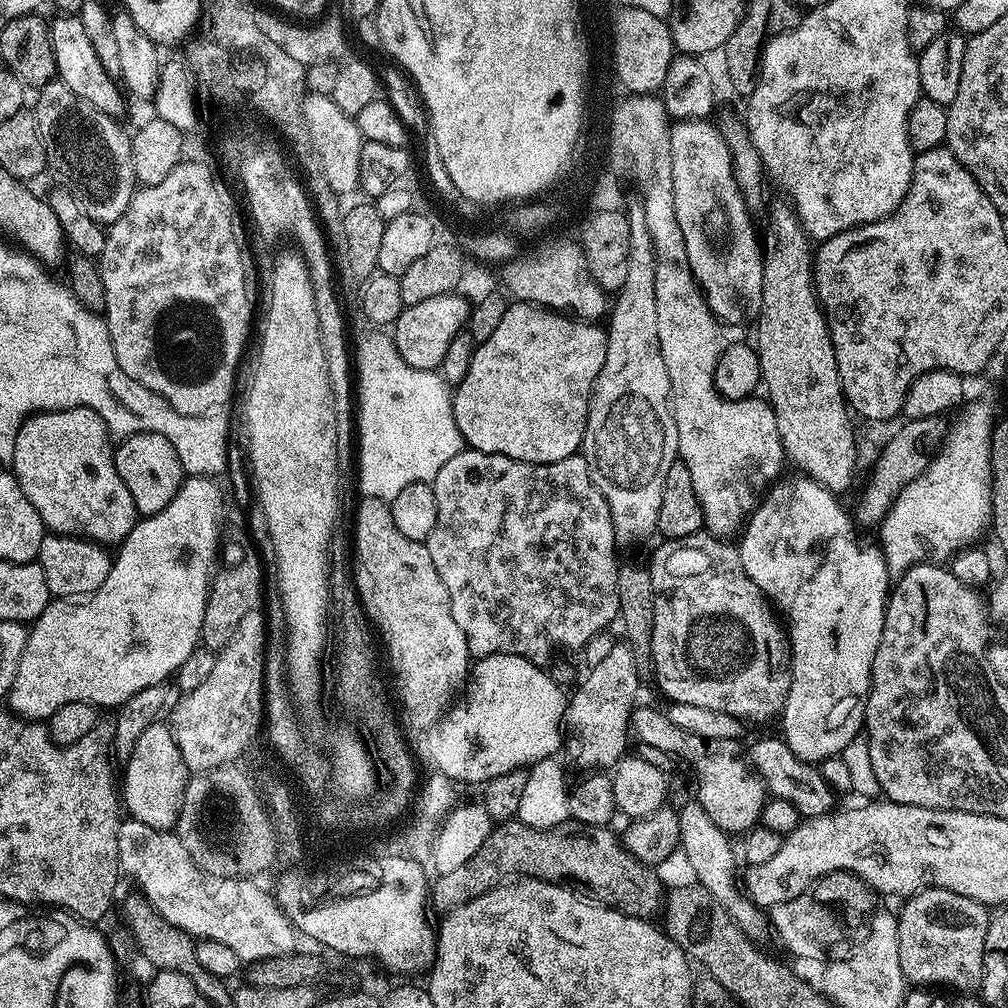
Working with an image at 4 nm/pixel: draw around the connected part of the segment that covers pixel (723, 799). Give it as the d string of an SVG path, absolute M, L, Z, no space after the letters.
M643 706L633 711L631 727L637 741L661 746L673 744L670 748L672 756L692 763L692 772L696 775L695 799L700 801L702 810L710 814L714 826L729 834L735 832L744 834L757 827L766 803L766 787L763 777L746 759L745 749L744 752L740 749L739 739L703 740L674 726L668 716L661 711L651 712Z

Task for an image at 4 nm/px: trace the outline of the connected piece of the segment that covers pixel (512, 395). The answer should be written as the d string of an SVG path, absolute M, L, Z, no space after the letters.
M509 303L502 322L486 342L472 349L470 370L452 392L454 422L465 445L527 464L549 464L581 451L592 385L606 362L608 333L599 323L573 318L538 304Z

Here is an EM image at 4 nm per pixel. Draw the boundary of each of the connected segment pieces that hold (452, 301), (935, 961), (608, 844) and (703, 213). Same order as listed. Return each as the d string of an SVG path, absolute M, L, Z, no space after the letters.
M460 294L426 298L426 302L407 305L390 332L398 354L402 354L405 362L418 370L439 369L454 334L467 325L469 311L469 301L464 301Z
M924 888L920 892L905 899L901 912L897 913L898 940L899 940L899 965L907 981L940 980L958 990L966 990L979 985L984 965L985 938L990 923L987 905L974 902L965 895L956 894L954 891L941 888Z
M520 819L505 820L493 827L492 833L482 843L482 848L468 862L455 868L450 873L437 875L430 884L430 908L439 914L453 912L458 906L486 894L491 888L499 888L505 882L515 881L517 878L531 878L544 880L548 884L563 884L575 886L577 889L589 888L599 903L607 908L618 910L627 916L639 920L651 921L662 912L662 905L666 900L666 887L660 881L660 876L655 867L641 862L624 847L621 837L615 836L608 826L590 826L565 822L548 829L532 829L524 825Z
M708 120L679 121L669 129L668 136L668 161L672 163L672 189L674 190L674 214L678 218L678 230L682 230L682 238L686 246L688 255L688 265L692 267L692 275L695 276L700 291L707 296L706 303L716 314L717 320L728 324L740 324L747 316L755 317L760 311L760 291L762 290L762 274L764 273L764 249L761 237L758 235L758 224L752 221L752 216L748 213L749 201L745 200L743 190L736 180L736 170L732 161L732 154L728 149L728 141L725 139L723 131L710 124Z

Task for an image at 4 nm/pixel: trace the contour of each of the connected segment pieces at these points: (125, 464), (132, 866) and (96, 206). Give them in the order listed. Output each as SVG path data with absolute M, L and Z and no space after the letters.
M136 432L133 436L123 437L115 445L114 455L118 478L126 482L126 490L130 490L130 498L134 498L134 506L141 517L166 510L186 479L178 450L174 450L174 446L170 446L170 438L162 438L162 434Z
M131 818L121 819L118 858L121 873L127 879L129 876L140 887L140 892L144 895L141 897L167 924L197 941L213 940L220 942L222 946L228 946L230 950L234 950L234 954L238 954L241 962L273 962L285 957L307 956L317 947L314 938L300 933L276 905L273 897L267 891L264 893L258 885L247 884L244 880L232 880L223 892L219 879L209 878L191 861L175 831L146 826L146 822Z
M58 78L39 89L34 105L40 137L46 150L47 167L56 171L63 187L69 188L78 202L98 223L111 226L130 206L138 181L132 166L132 141L120 129L120 120L90 106L70 86Z

